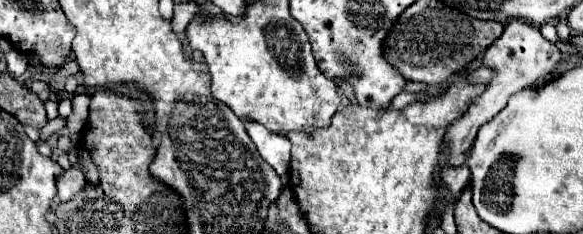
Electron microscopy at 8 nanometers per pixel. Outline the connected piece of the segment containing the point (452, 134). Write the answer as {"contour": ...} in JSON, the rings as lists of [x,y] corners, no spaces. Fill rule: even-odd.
{"contour":[[[509,19],[505,23],[503,35],[483,55],[483,67],[489,67],[495,71],[493,79],[489,81],[485,91],[473,101],[473,105],[467,109],[467,113],[463,117],[459,117],[457,123],[451,123],[445,133],[445,149],[443,151],[447,155],[447,163],[451,167],[461,167],[465,163],[465,151],[469,151],[469,147],[473,145],[481,125],[489,123],[507,105],[507,101],[513,93],[537,83],[539,79],[547,77],[549,73],[555,73],[559,61],[561,61],[561,51],[553,43],[549,43],[539,33],[539,29],[535,25],[523,23],[519,19]]]}

